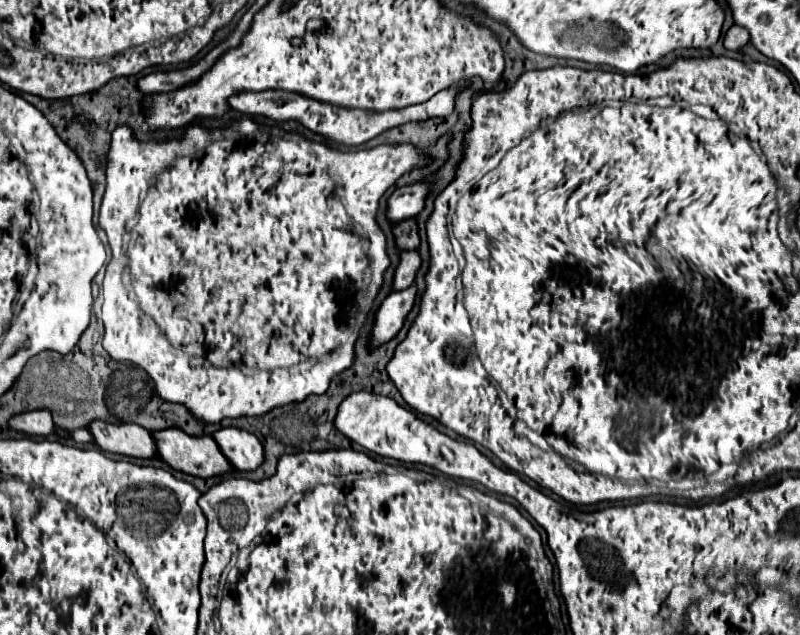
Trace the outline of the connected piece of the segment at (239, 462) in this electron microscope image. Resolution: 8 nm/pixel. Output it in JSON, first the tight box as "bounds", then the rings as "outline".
{"bounds":[213,428,263,470],"outline":[[[221,428],[213,438],[235,470],[255,470],[263,464],[263,446],[251,432],[241,428]]]}

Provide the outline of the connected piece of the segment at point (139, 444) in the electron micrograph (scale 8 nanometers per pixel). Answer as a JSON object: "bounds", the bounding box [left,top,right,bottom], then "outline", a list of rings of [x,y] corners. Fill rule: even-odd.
{"bounds":[87,420,157,458],"outline":[[[95,420],[87,430],[93,434],[93,442],[103,452],[123,454],[133,458],[157,456],[151,432],[143,430],[137,424],[109,424],[103,420]]]}

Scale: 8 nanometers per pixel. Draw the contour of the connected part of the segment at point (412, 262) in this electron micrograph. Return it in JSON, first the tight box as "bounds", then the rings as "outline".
{"bounds":[393,250,421,292],"outline":[[[415,250],[413,252],[401,252],[401,262],[399,262],[395,276],[393,276],[393,290],[399,292],[399,290],[409,288],[415,280],[419,266],[421,266],[421,258]]]}

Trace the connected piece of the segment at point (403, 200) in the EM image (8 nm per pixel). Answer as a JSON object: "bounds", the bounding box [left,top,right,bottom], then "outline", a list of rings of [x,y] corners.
{"bounds":[387,182,429,224],"outline":[[[423,182],[397,188],[391,194],[389,202],[387,202],[387,206],[389,206],[387,208],[387,220],[393,222],[393,224],[397,224],[401,220],[415,218],[423,210],[427,192],[429,192],[429,186],[423,184]]]}

